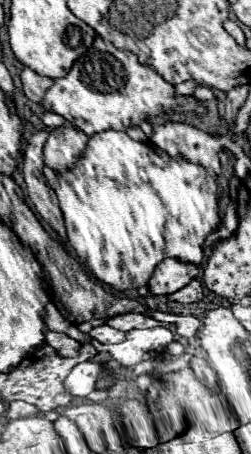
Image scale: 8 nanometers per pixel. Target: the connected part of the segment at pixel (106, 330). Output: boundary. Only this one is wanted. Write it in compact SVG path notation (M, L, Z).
M102 324L98 328L92 328L90 330L90 336L96 338L98 342L102 342L102 344L114 344L114 342L122 342L124 340L124 332L116 330L116 328L108 326L108 324Z

